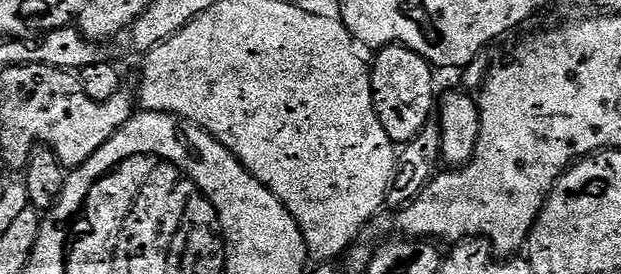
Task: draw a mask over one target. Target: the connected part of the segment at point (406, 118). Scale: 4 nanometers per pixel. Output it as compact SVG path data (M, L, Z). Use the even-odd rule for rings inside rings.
M383 46L376 54L377 59L371 62L371 88L379 124L383 124L387 136L391 136L394 144L410 142L419 136L424 126L430 125L432 118L429 117L435 114L434 67L407 46Z

